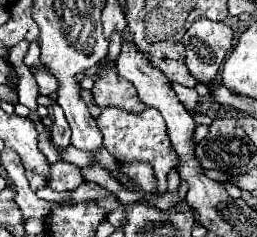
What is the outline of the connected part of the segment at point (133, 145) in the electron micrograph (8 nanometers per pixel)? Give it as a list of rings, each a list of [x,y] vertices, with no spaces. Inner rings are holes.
[[[106,108],[106,110],[102,110],[96,124],[98,124],[98,130],[102,132],[104,148],[118,162],[122,162],[122,164],[130,164],[130,162],[152,164],[152,168],[156,172],[156,180],[158,180],[156,194],[164,194],[166,192],[166,176],[168,176],[170,168],[178,166],[178,156],[172,150],[172,144],[166,136],[166,124],[164,124],[160,112],[154,108],[146,108],[140,114],[132,114],[132,112],[122,112],[118,108]]]

